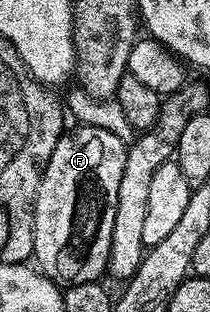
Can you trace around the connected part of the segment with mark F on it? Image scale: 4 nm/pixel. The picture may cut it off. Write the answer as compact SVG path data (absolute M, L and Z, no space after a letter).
M99 127L74 129L71 135L63 134L58 140L50 160L43 166L42 179L34 194L32 230L34 232L33 258L43 275L59 285L96 283L107 274L110 266L112 229L116 225L120 177L126 164L127 144L116 133Z

